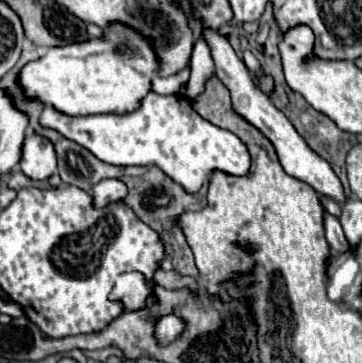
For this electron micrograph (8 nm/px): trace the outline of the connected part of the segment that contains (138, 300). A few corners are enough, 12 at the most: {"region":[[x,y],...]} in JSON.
{"region":[[138,272],[118,276],[114,300],[126,310],[142,308],[154,284]]}

